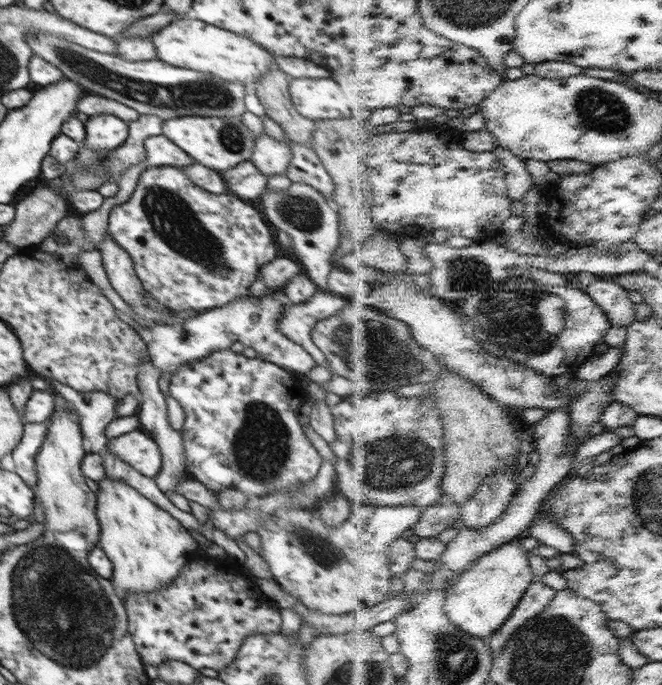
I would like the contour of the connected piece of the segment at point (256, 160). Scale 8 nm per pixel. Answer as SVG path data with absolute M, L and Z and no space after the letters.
M262 133L255 139L253 153L249 160L268 178L274 174L286 174L291 158L290 142L278 141Z

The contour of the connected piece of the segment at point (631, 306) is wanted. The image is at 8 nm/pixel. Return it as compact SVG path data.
M600 275L597 276L595 283L587 286L586 290L604 308L613 325L630 326L635 324L636 304L630 300L630 291L622 284L618 284L616 281L613 282L609 276Z

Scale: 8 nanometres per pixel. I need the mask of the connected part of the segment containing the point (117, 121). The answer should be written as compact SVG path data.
M100 113L88 117L84 123L86 136L83 145L90 149L112 151L128 136L128 123L114 114Z

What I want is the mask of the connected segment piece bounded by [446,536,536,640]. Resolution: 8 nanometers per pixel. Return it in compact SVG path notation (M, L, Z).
M524 536L504 543L484 553L472 568L448 588L446 611L452 621L465 631L482 639L490 640L507 624L508 619L519 608L520 601L536 581L531 564L531 554L524 547Z

